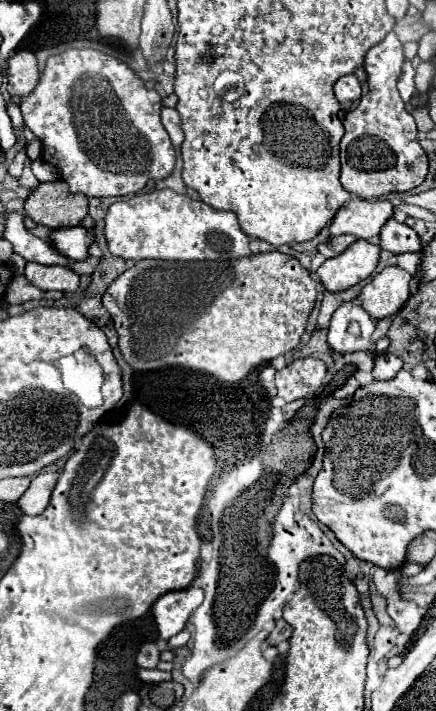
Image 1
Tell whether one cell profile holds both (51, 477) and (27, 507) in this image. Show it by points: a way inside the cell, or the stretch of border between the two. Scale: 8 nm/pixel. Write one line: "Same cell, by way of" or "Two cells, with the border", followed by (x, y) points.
Same cell, by way of (39, 490)

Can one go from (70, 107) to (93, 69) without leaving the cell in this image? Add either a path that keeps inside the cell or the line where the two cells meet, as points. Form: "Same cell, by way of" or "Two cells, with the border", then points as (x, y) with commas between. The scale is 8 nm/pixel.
Same cell, by way of (78, 88)

